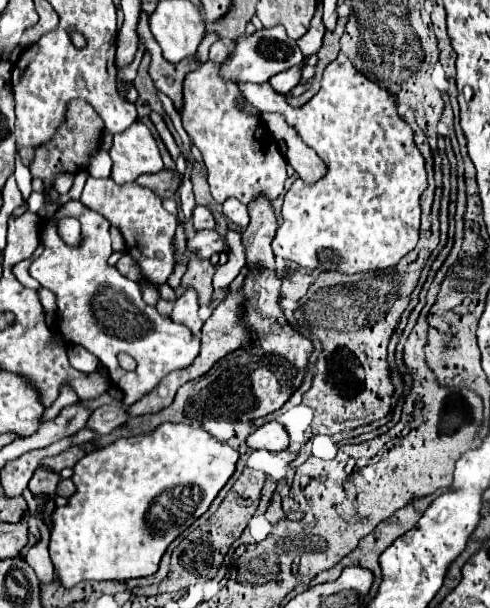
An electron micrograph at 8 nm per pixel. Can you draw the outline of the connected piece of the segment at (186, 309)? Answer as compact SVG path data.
M187 288L173 306L171 318L179 324L185 324L193 334L201 332L201 318L199 318L199 302L197 302L197 292L193 288Z

